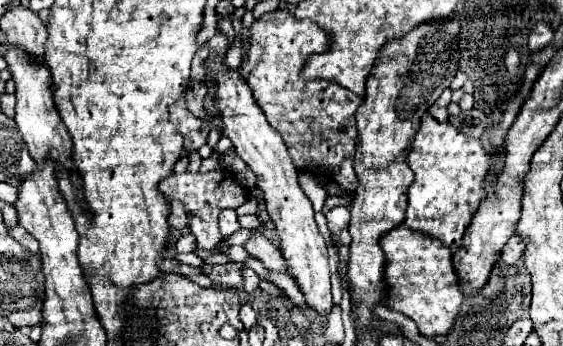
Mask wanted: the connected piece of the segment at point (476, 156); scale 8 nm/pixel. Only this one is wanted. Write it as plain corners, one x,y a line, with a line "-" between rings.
425,112
413,148
407,154
407,164
411,166
415,180
409,186
405,226
437,238
449,248
459,248
471,216
485,198
483,180
489,168
489,154
483,150
479,140
465,136
449,122
437,122
429,112

